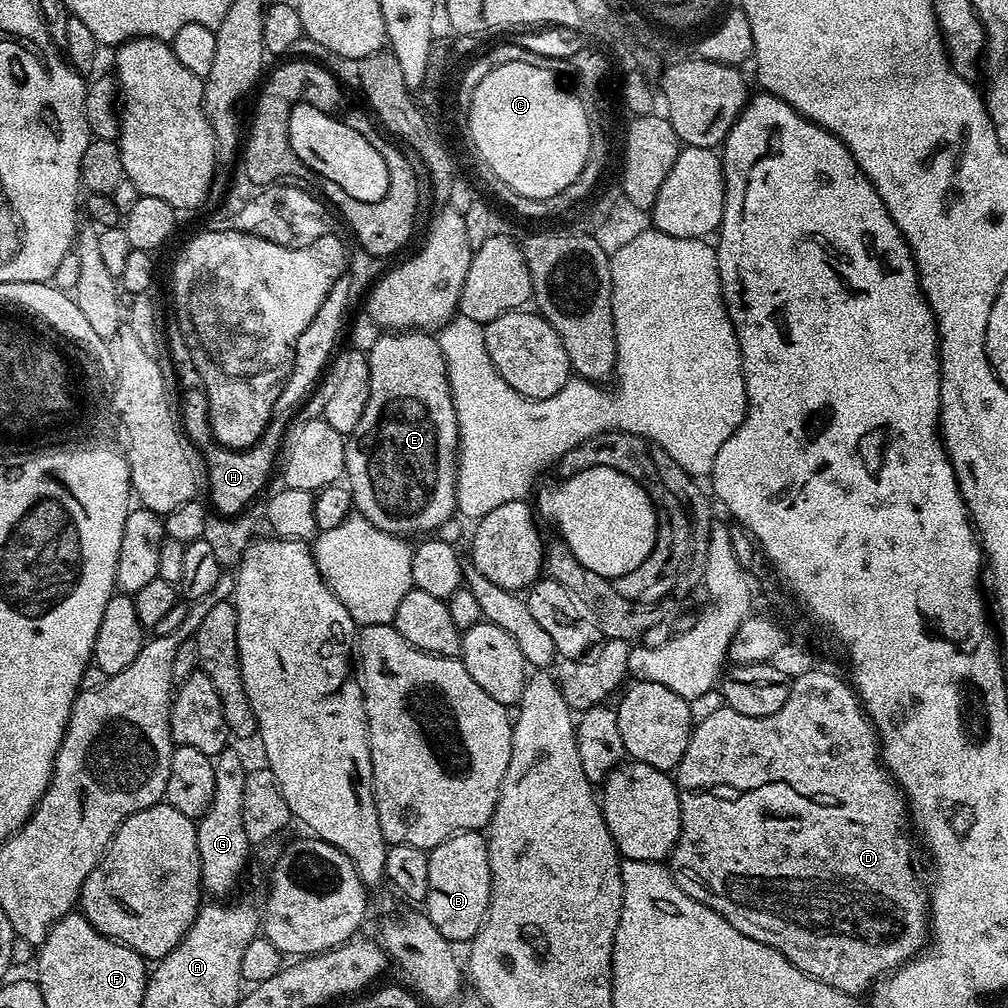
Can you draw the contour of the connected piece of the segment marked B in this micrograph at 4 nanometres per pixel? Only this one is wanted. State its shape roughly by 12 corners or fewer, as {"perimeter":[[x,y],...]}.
{"perimeter":[[485,833],[428,852],[423,911],[448,940],[471,941],[492,900]]}

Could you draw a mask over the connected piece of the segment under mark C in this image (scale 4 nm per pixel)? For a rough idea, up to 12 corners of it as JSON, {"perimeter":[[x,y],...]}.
{"perimeter":[[506,62],[466,115],[476,152],[548,200],[586,166],[586,104],[557,73]]}

